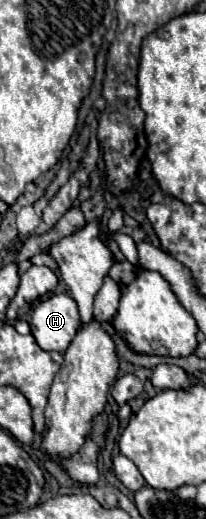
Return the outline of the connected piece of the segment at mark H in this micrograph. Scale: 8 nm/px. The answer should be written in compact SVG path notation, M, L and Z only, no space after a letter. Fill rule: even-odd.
M69 294L41 300L31 316L31 334L43 350L65 352L81 324L77 302Z

